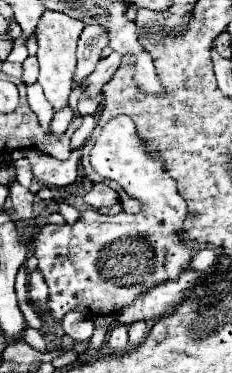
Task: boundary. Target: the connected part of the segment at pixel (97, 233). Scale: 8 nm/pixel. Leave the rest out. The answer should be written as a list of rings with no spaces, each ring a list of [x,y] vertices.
[[[116,116],[102,128],[102,134],[90,152],[90,164],[101,177],[116,181],[129,196],[137,198],[143,203],[143,208],[136,214],[122,212],[118,215],[101,215],[97,210],[84,210],[74,224],[46,224],[32,236],[28,246],[38,258],[38,270],[50,288],[48,310],[54,320],[62,320],[68,312],[80,312],[90,318],[116,314],[122,308],[128,308],[142,292],[178,278],[196,254],[194,246],[190,246],[190,240],[184,236],[188,212],[186,202],[176,192],[176,182],[170,178],[170,172],[166,172],[160,152],[150,150],[150,146],[138,136],[130,116]]]

